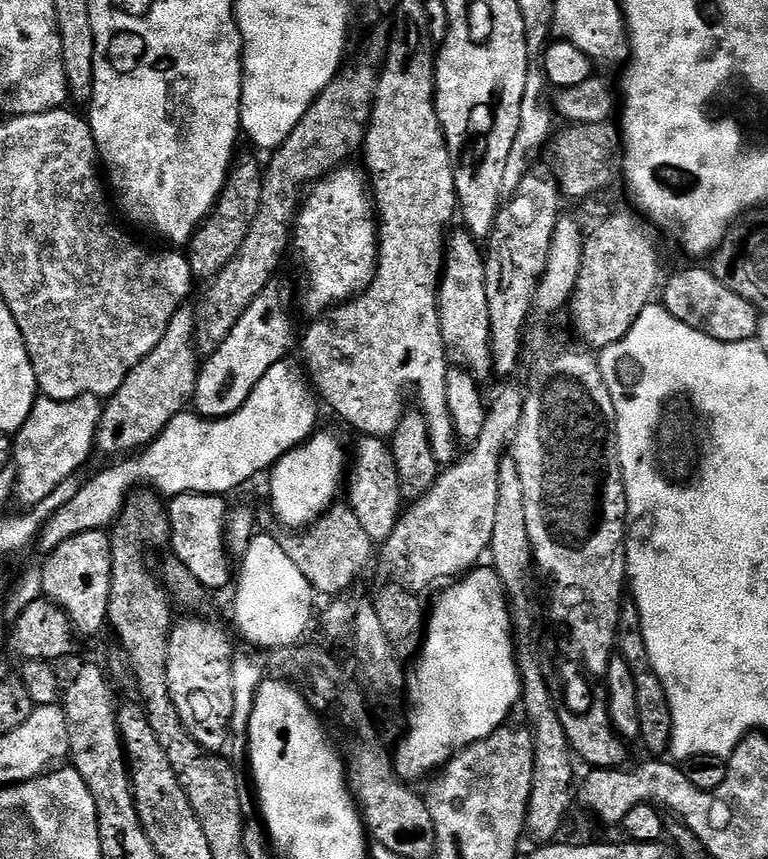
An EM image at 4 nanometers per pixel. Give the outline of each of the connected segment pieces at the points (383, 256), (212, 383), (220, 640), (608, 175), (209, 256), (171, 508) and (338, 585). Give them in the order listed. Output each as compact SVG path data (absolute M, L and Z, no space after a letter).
M424 36L413 46L405 68L385 67L380 72L362 149L363 167L370 181L370 196L378 217L376 273L359 296L317 315L313 319L316 321L305 330L304 341L299 341L298 350L300 348L304 355L302 367L317 397L323 403L325 400L361 437L391 438L406 411L404 395L416 388L416 396L420 399L418 408L424 413L432 439L432 454L441 465L448 466L457 459L458 441L446 402L450 356L442 338L436 294L440 291L440 274L444 271L444 227L451 222L452 216L454 220L458 205L452 159L436 113L437 51L431 38Z
M271 284L246 308L222 346L199 367L192 403L196 414L205 419L216 419L236 413L266 371L291 353L289 350L291 346L293 349L295 342L294 326L284 292L278 284Z
M204 620L173 623L168 639L168 689L174 710L186 730L207 751L216 754L230 740L229 728L234 714L231 672L232 644L212 624Z
M612 122L575 124L565 132L557 131L552 146L552 172L561 193L572 200L584 200L612 184L622 164L622 132Z
M243 152L235 157L212 212L196 229L186 246L188 265L193 277L199 281L202 279L203 282L208 282L215 279L231 263L241 249L246 233L250 231L250 222L254 222L254 214L258 214L258 202L262 202L264 168L261 161L259 164L250 153Z
M187 492L181 496L171 497L167 501L168 521L172 527L170 548L173 548L175 559L180 560L198 578L202 587L215 588L229 587L228 556L224 542L224 524L228 520L229 505L224 505L225 497L207 496L201 492Z
M336 502L331 505L323 514L311 521L303 530L297 531L292 536L283 537L282 543L294 564L301 570L303 577L306 578L313 593L320 592L344 592L352 584L352 579L359 574L360 568L368 564L368 559L373 559L374 543L366 536L362 530L362 525L355 517L354 510L347 503Z

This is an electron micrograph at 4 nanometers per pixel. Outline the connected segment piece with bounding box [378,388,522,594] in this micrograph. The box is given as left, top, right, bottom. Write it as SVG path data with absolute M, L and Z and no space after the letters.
M516 388L506 389L493 404L491 401L482 434L478 434L468 453L445 467L434 486L400 512L393 533L378 552L378 560L380 556L385 570L399 587L420 594L423 588L439 580L448 582L471 572L483 561L480 560L483 556L485 559L494 530L502 453L509 447L521 407L522 392Z

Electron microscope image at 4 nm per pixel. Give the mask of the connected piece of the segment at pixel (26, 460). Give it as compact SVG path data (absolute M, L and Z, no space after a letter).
M41 395L14 436L15 499L20 499L24 506L35 506L62 482L73 479L88 455L93 455L103 413L104 404L99 396L52 400Z

